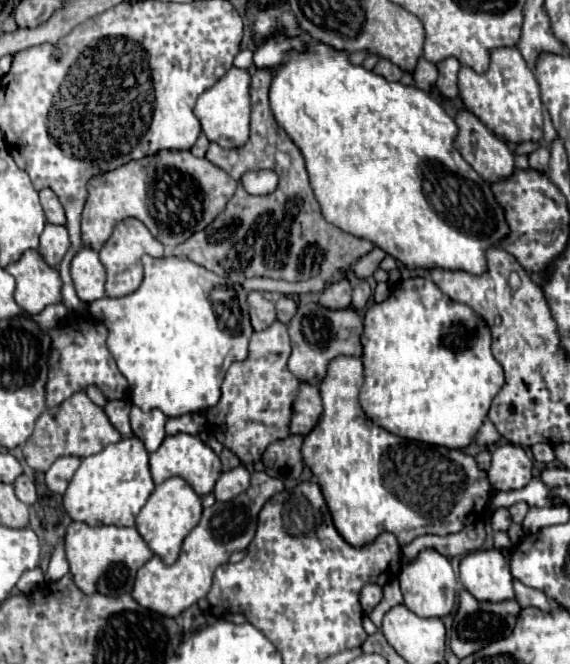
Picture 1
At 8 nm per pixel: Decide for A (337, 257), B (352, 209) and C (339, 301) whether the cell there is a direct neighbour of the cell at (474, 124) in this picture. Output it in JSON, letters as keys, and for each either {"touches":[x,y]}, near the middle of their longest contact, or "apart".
{"A":"apart","B":{"touches":[464,158]},"C":"apart"}

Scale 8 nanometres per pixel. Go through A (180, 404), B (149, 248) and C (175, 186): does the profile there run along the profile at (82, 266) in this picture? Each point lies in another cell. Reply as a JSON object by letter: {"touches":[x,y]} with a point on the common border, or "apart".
{"A":{"touches":[95,300]},"B":{"touches":[105,272]},"C":{"touches":[91,247]}}

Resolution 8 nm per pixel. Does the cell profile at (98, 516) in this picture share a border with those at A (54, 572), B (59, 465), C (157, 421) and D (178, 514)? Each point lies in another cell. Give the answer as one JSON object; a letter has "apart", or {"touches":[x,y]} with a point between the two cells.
{"A":"apart","B":{"touches":[72,476]},"C":{"touches":[142,442]},"D":{"touches":[143,506]}}

